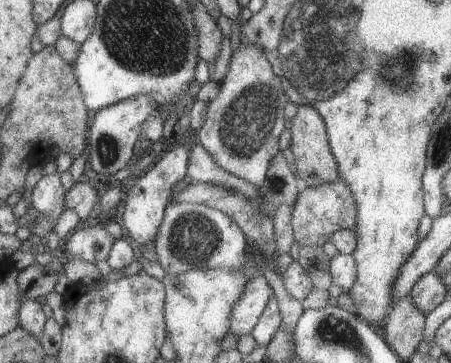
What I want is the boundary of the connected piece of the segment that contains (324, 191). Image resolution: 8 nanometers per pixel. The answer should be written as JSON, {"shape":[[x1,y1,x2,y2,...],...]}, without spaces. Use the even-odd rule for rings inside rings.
{"shape":[[343,178,335,182,325,182,317,188,307,187,297,196,292,214,292,230,294,240,300,246,323,247,325,242,331,241,333,234,342,228,355,231,357,228,357,202,349,186]]}

